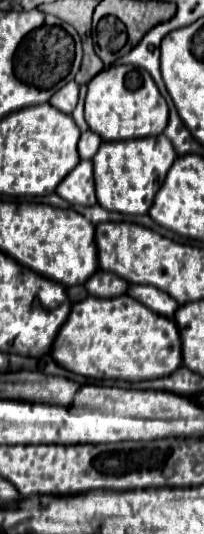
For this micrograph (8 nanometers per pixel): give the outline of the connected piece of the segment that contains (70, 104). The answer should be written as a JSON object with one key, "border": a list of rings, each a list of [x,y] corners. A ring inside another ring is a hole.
{"border":[[[74,81],[66,83],[62,89],[58,89],[58,91],[52,95],[50,103],[52,103],[56,109],[60,109],[62,113],[71,115],[78,103],[80,87],[81,86],[76,85]]]}

